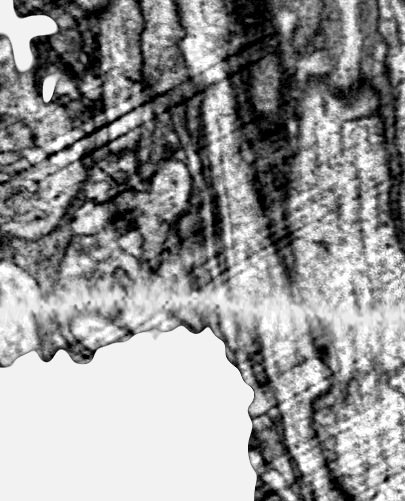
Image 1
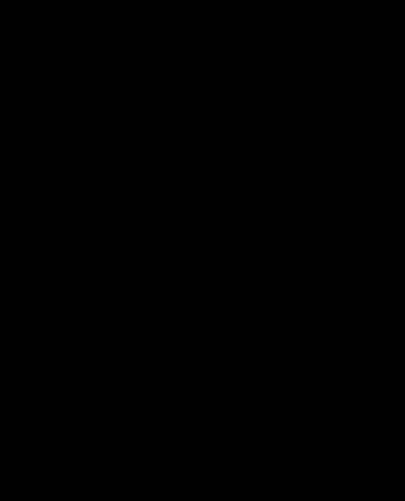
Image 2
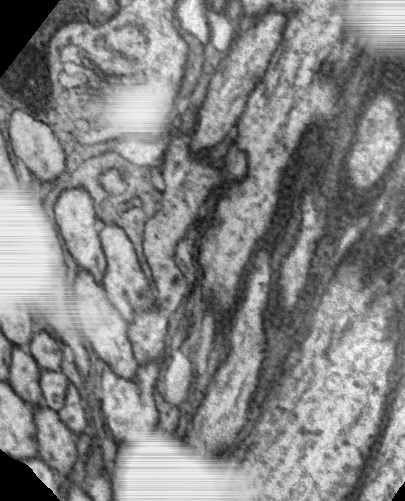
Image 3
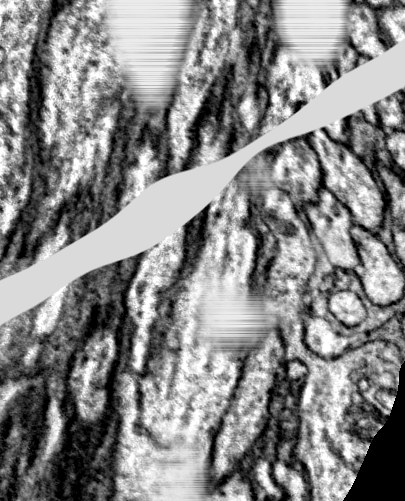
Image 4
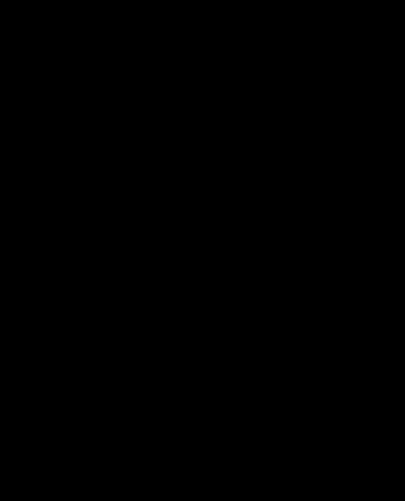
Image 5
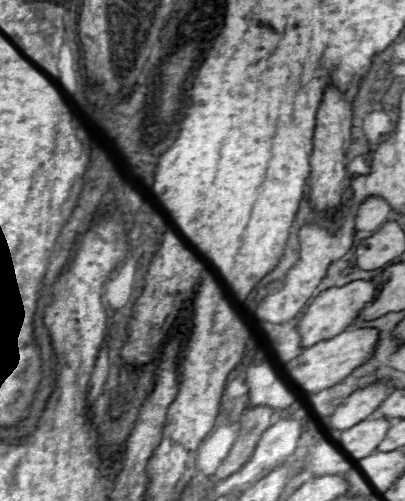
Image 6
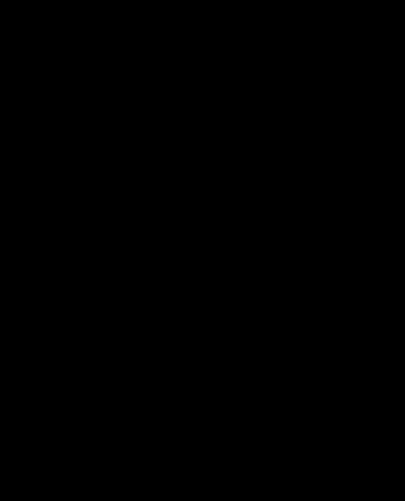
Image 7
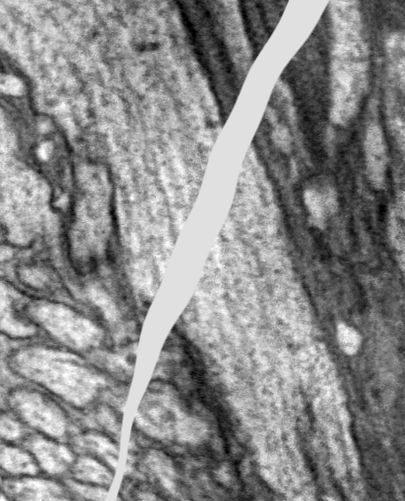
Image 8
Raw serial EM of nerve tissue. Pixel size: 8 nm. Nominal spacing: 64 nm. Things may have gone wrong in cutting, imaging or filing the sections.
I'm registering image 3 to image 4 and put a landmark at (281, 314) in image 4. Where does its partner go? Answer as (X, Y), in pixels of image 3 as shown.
(178, 183)

